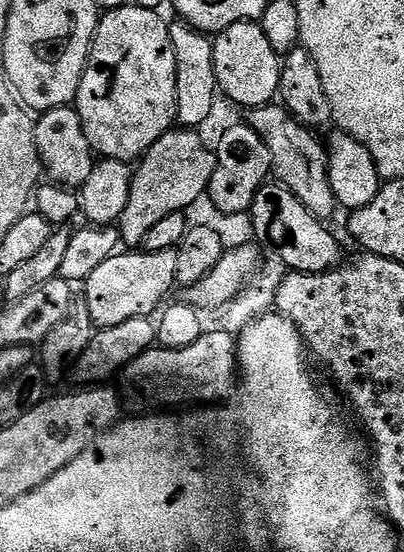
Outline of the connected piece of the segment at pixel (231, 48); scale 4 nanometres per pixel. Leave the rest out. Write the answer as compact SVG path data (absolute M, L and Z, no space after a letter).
M240 21L216 34L213 50L215 51L215 75L217 87L237 105L245 105L246 110L260 105L270 104L278 96L281 87L282 58L267 41L267 35L260 24L252 21Z

